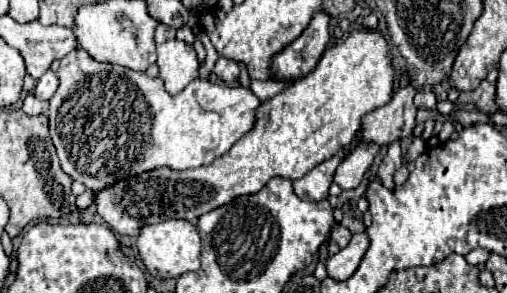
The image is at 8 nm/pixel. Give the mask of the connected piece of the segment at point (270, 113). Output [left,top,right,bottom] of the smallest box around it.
[95,28,395,238]

